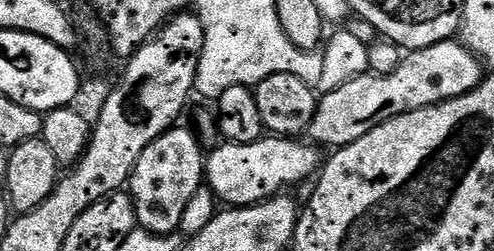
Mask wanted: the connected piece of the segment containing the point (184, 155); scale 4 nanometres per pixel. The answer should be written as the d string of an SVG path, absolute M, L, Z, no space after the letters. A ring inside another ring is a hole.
M170 127L143 155L139 155L139 163L135 163L135 171L129 177L127 192L135 203L135 215L140 228L148 233L163 233L173 235L180 230L183 211L187 211L187 203L191 203L191 195L203 187L205 176L205 162L207 160L206 150L201 150L202 142L198 134L192 128Z

